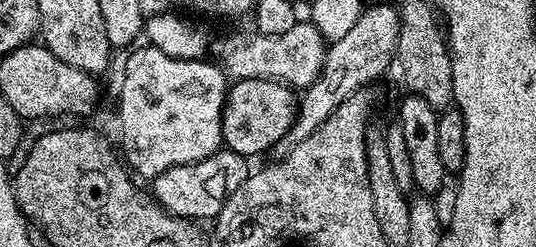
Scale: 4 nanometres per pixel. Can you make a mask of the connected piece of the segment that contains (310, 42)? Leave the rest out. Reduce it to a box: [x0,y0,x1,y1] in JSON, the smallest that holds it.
[221,22,329,90]

